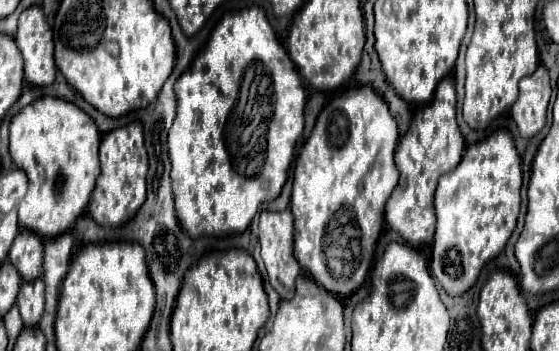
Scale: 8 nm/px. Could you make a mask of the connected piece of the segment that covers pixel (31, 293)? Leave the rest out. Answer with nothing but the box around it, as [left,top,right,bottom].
[17,278,45,328]

